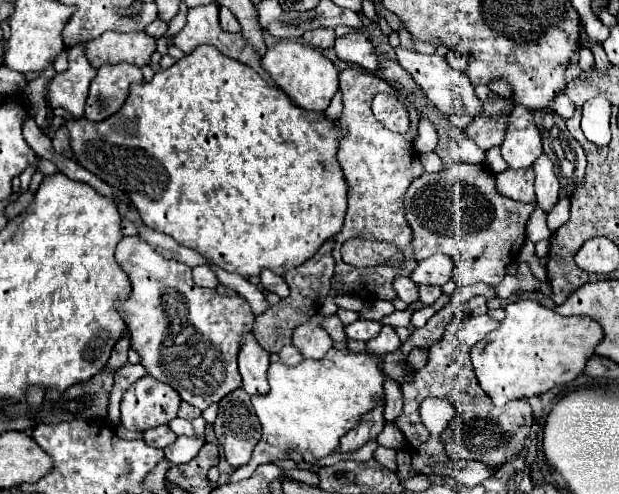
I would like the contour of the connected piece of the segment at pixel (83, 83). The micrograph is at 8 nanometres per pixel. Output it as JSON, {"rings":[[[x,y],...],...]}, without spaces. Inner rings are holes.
{"rings":[[[84,43],[68,49],[68,71],[56,75],[54,81],[48,85],[50,107],[62,107],[74,117],[82,117],[90,81],[96,77],[96,69],[86,59],[88,57],[84,53]]]}

